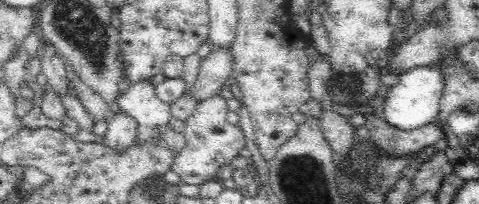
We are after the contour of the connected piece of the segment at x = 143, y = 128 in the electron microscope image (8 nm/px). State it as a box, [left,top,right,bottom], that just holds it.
[119,79,171,143]

